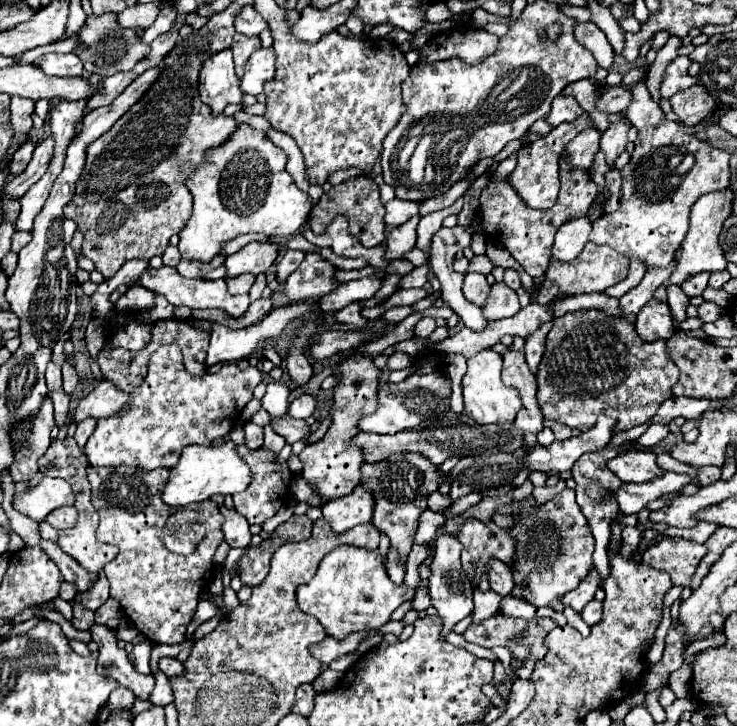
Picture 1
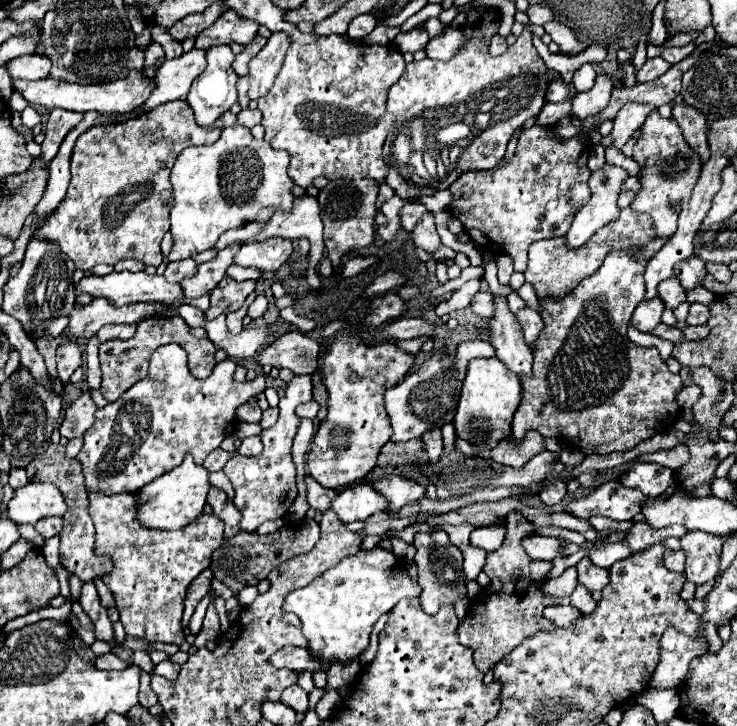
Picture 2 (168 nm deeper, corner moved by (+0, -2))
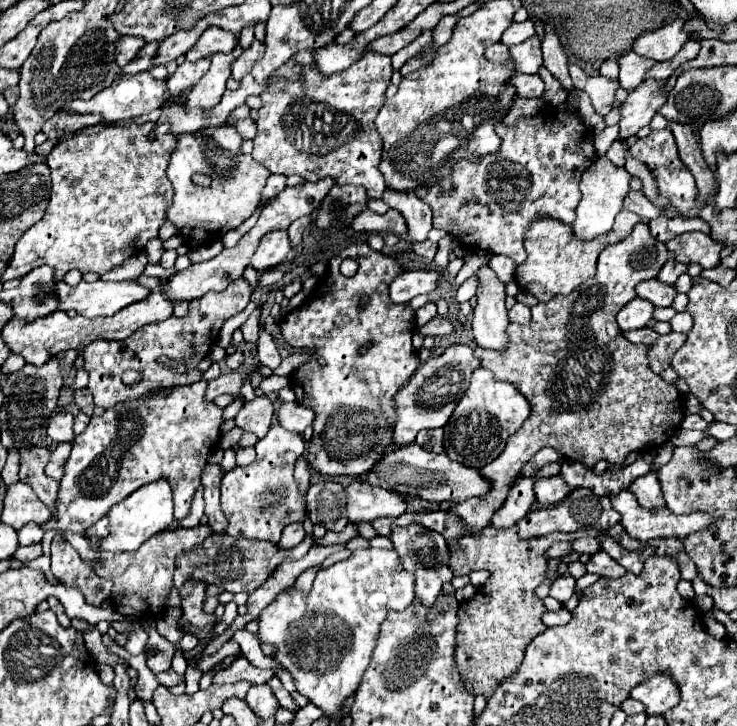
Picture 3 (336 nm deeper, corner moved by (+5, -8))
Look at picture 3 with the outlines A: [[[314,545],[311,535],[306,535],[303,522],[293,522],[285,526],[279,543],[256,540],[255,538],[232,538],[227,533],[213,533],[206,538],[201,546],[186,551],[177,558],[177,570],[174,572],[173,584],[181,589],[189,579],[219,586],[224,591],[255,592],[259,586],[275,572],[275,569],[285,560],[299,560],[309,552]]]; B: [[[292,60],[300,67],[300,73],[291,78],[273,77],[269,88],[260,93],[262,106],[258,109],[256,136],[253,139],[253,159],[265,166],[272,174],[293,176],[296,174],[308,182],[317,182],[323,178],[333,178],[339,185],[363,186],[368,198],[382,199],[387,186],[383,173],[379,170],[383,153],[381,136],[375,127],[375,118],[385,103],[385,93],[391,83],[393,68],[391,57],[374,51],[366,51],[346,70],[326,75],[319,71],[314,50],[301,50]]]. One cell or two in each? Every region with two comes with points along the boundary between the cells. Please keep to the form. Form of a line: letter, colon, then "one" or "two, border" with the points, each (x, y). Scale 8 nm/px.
A: two, border (306, 535), (291, 546), (281, 546), (278, 544)
B: one

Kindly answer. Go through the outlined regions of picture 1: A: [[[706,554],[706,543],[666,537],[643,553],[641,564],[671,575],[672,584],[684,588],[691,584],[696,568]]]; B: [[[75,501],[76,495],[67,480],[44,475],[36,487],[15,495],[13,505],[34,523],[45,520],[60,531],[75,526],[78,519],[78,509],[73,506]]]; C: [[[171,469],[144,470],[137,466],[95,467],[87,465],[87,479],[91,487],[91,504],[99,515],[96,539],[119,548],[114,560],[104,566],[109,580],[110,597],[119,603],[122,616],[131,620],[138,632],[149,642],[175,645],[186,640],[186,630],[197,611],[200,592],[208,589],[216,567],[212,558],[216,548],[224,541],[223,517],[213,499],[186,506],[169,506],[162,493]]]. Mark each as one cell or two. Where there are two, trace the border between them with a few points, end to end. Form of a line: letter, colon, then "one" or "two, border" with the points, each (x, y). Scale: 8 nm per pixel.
A: one
B: two, border (72, 505), (57, 507), (45, 519)
C: one

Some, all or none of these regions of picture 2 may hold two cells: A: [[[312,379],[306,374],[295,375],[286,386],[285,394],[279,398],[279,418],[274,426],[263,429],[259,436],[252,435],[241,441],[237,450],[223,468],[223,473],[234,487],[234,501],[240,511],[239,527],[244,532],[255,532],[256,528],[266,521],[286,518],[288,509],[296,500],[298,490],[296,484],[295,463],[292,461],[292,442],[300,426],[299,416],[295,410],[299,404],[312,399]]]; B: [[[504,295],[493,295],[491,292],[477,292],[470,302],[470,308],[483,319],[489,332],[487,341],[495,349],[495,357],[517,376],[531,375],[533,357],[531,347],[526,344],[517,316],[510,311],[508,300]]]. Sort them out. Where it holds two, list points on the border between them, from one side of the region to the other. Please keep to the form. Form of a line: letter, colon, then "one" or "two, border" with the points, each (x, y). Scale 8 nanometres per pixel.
A: two, border (260, 435), (262, 448), (256, 455), (246, 456), (238, 454)
B: two, border (493, 295), (493, 315), (485, 323)

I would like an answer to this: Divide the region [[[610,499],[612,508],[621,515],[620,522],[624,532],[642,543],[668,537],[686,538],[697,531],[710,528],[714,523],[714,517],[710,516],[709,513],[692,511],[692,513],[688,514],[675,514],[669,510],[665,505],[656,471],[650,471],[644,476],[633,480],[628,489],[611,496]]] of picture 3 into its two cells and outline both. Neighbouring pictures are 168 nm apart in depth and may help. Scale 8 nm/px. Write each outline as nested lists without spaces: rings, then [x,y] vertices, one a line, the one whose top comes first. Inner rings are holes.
[[[650,471],[644,476],[633,480],[628,490],[635,496],[637,503],[646,510],[657,509],[665,505],[656,471]]]
[[[628,489],[623,490],[620,494],[611,496],[610,499],[612,508],[621,515],[620,522],[624,532],[642,543],[649,543],[652,540],[668,537],[686,538],[697,531],[710,528],[714,523],[714,517],[710,516],[709,513],[700,513],[700,511],[692,511],[692,513],[688,514],[675,514],[666,505],[657,509],[646,510],[637,503],[637,499],[635,499],[635,496]]]

